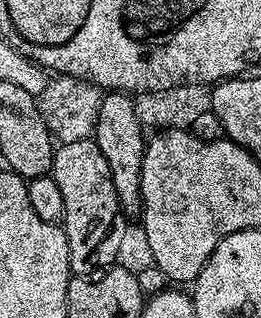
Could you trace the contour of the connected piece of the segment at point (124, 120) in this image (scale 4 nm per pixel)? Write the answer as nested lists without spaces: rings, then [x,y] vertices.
[[[107,92],[102,95],[99,119],[96,122],[93,141],[101,148],[101,156],[109,160],[109,176],[113,176],[113,188],[121,204],[124,215],[138,215],[139,193],[141,192],[141,164],[145,145],[145,129],[139,122],[135,110],[136,99],[126,92]]]

